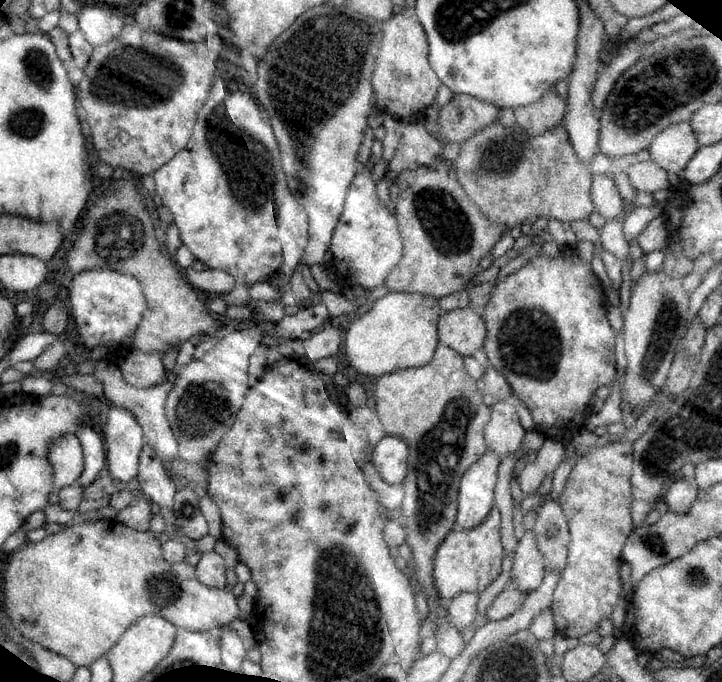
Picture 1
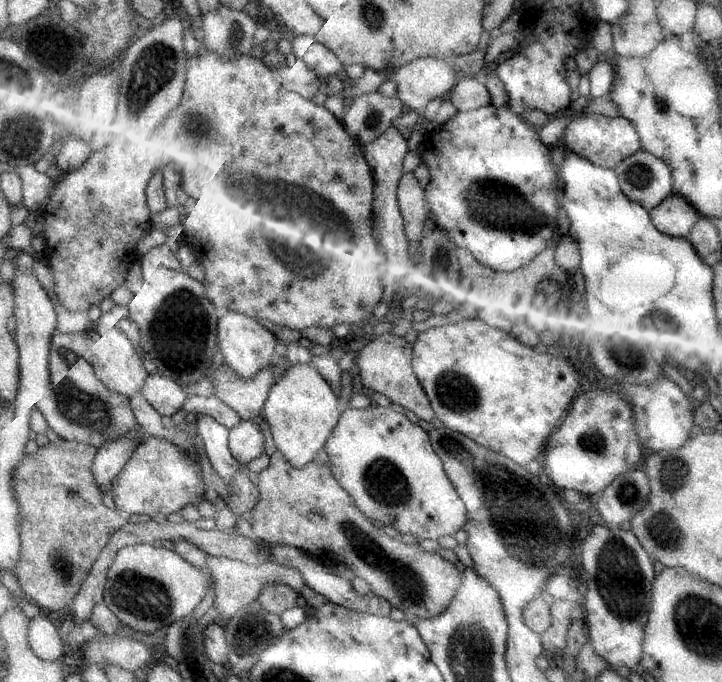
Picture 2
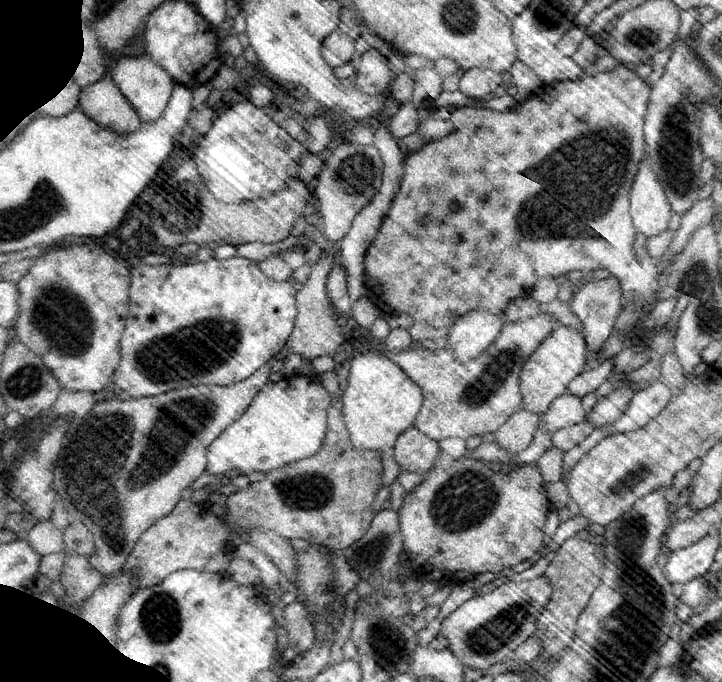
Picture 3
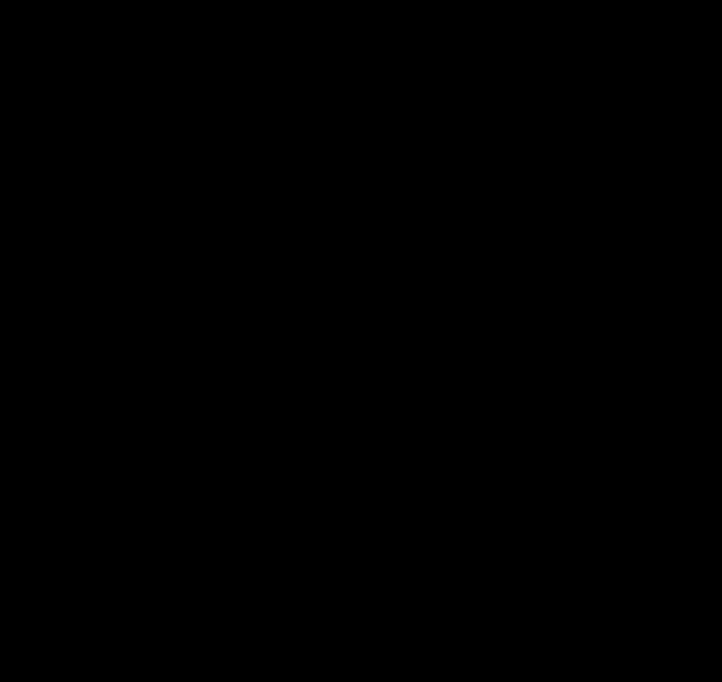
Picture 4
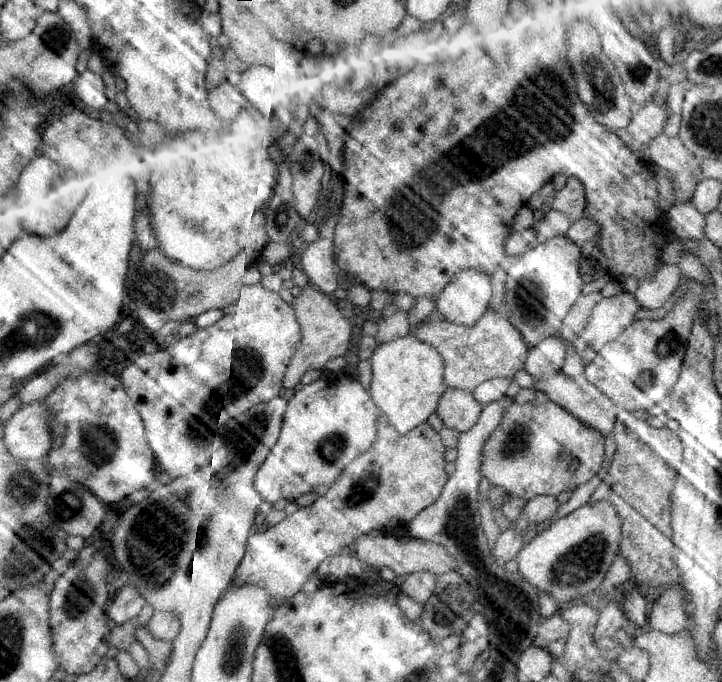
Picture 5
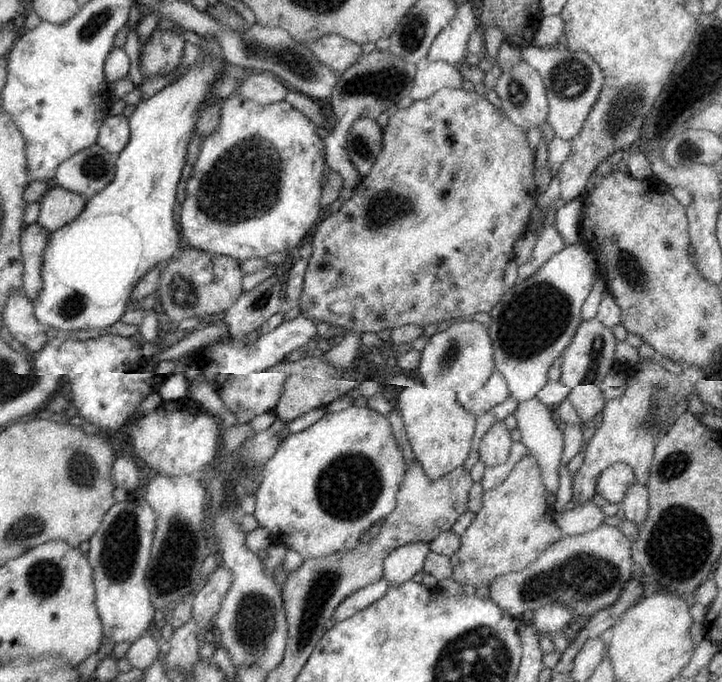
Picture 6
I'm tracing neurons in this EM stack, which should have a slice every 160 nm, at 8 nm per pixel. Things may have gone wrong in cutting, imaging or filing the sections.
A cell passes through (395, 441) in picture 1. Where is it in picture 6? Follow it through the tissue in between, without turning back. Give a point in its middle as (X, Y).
(454, 365)

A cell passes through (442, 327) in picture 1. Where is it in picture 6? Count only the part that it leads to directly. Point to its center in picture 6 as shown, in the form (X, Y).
(495, 449)

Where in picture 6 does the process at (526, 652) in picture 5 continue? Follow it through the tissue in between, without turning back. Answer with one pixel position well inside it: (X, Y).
(587, 659)

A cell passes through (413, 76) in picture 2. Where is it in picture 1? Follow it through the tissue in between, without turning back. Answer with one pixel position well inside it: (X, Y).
(125, 440)

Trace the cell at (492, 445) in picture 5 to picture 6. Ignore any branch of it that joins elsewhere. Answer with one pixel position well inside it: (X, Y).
(611, 487)

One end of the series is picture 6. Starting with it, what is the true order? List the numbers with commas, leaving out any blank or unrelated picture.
6, 2, 5, 3, 1

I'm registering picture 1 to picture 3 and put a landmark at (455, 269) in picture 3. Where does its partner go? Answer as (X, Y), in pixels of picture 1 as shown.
(336, 441)

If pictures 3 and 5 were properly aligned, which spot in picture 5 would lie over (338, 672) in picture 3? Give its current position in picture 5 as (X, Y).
(453, 639)

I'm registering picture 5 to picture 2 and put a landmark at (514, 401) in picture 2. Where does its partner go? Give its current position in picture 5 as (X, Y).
(199, 405)

